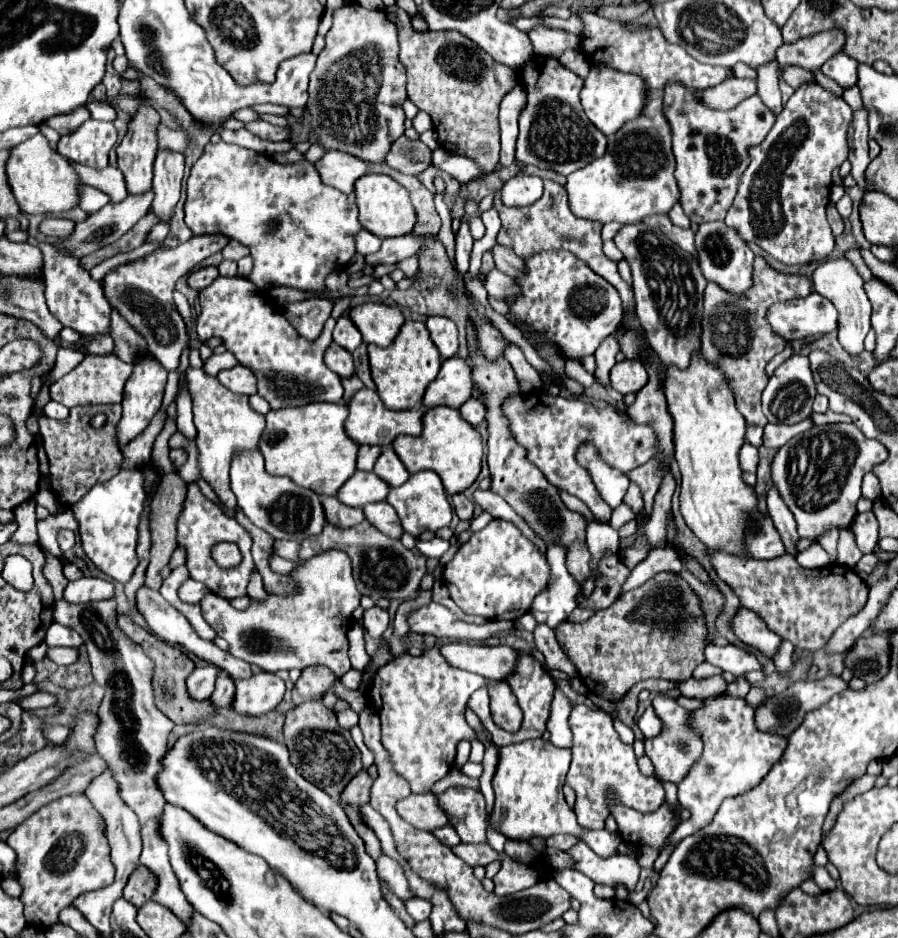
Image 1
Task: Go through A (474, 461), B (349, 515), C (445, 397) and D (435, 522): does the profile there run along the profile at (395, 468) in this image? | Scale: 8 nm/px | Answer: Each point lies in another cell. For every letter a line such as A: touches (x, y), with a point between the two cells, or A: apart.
A: touches (400, 460)
B: apart
C: apart
D: touches (402, 483)

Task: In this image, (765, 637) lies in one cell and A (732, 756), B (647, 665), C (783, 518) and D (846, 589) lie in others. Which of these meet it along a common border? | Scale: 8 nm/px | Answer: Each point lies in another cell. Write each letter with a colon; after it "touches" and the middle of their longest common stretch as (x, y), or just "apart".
A: apart
B: apart
C: apart
D: touches (763, 621)

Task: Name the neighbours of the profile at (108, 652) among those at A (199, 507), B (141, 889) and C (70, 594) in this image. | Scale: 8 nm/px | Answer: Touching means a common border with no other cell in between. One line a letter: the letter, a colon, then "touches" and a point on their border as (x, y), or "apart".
A: apart
B: touches (154, 874)
C: touches (87, 602)

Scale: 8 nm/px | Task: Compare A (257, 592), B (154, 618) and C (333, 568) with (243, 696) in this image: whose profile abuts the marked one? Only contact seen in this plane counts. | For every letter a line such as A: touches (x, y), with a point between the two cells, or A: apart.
A: apart
B: touches (243, 678)
C: touches (268, 671)

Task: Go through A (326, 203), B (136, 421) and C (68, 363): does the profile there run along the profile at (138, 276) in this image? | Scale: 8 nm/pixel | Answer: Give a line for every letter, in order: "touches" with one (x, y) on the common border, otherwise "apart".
A: touches (213, 234)
B: touches (157, 359)
C: apart

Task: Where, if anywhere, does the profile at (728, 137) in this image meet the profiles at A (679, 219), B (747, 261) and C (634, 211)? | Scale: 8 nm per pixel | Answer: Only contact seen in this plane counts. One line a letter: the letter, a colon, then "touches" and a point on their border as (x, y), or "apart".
A: touches (684, 213)
B: touches (711, 221)
C: touches (671, 147)

